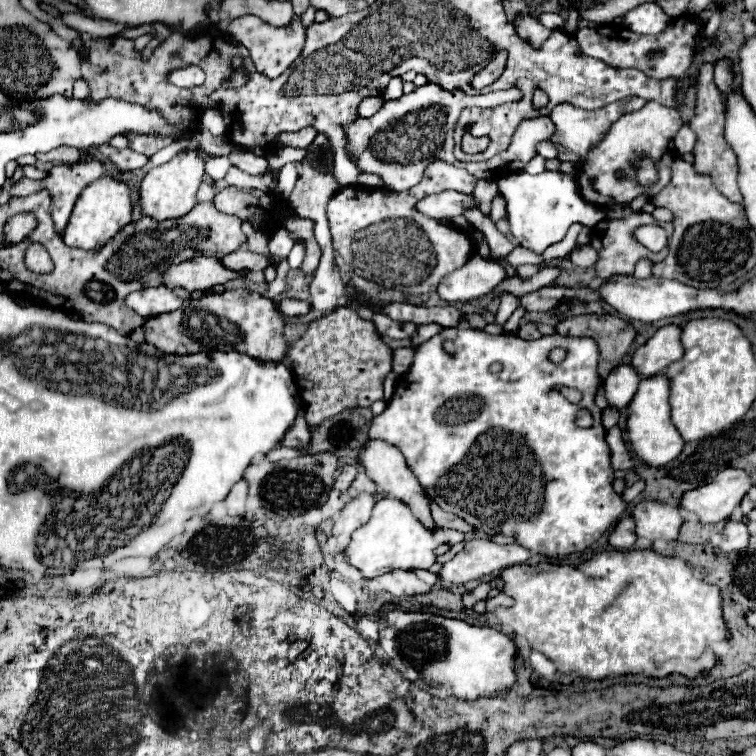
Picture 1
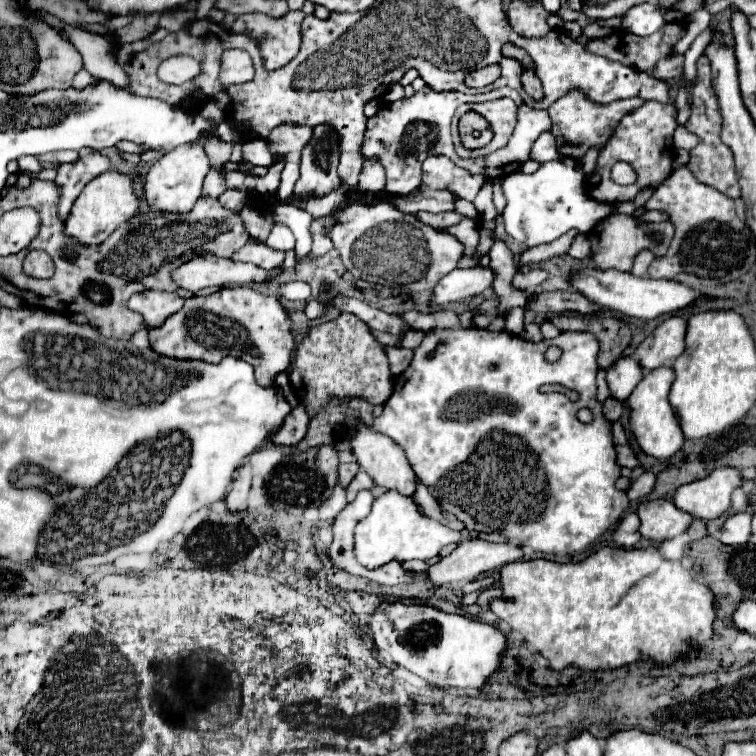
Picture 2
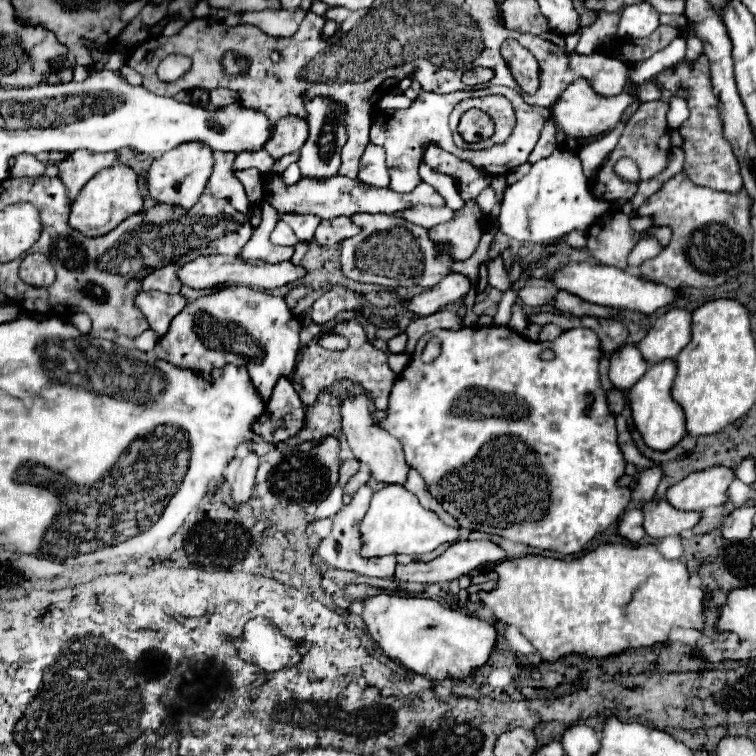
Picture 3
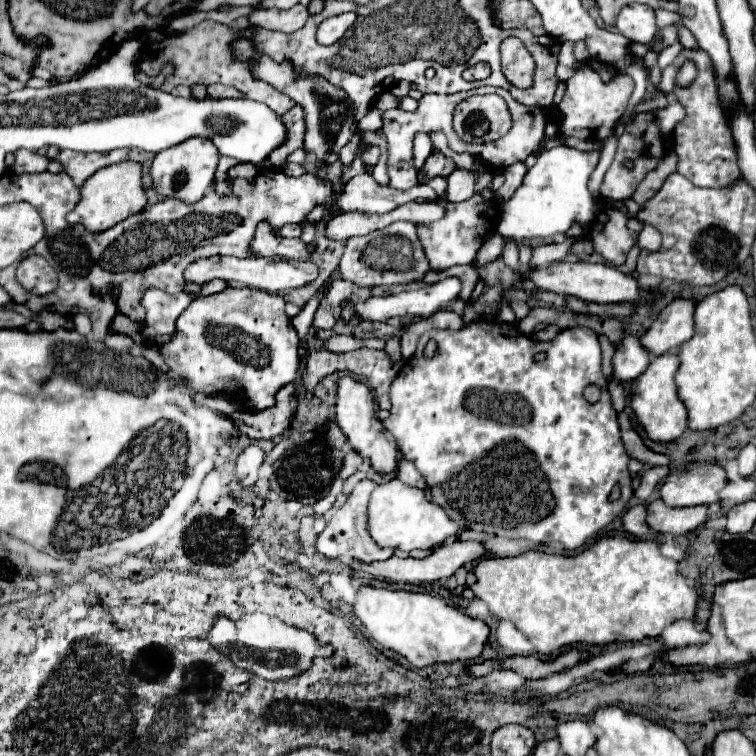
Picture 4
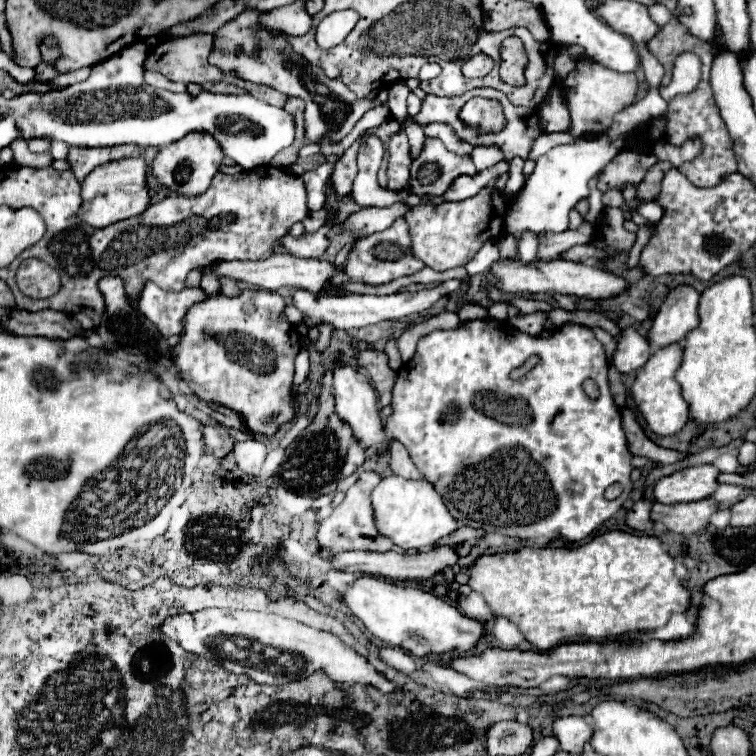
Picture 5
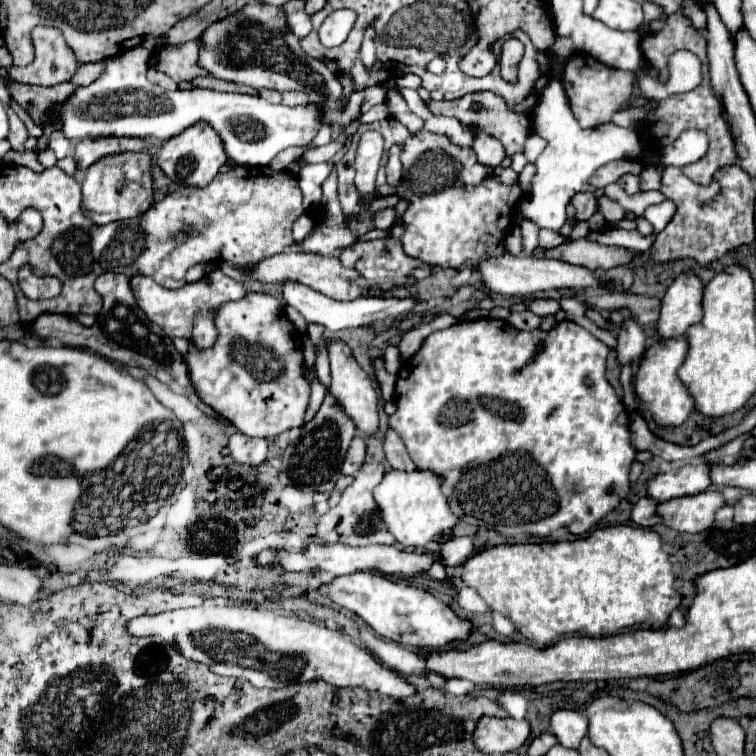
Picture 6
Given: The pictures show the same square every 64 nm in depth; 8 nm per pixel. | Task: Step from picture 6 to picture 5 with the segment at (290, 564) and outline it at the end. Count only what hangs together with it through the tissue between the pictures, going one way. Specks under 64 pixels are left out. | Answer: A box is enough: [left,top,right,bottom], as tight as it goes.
[330,546,460,580]

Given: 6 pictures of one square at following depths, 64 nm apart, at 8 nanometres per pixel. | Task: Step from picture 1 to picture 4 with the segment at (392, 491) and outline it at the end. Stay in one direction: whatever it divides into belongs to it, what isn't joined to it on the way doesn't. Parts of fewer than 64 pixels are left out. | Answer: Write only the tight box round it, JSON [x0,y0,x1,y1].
[336,376,400,478]

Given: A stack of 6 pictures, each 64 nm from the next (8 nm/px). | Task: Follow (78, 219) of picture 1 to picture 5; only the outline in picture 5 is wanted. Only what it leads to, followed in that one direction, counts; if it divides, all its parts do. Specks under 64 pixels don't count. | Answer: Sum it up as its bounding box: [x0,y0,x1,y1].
[76,158,150,228]

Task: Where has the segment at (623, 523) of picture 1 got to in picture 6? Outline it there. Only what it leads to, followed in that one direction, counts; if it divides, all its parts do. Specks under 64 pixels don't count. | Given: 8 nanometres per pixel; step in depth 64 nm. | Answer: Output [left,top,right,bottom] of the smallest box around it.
[630,498,662,528]

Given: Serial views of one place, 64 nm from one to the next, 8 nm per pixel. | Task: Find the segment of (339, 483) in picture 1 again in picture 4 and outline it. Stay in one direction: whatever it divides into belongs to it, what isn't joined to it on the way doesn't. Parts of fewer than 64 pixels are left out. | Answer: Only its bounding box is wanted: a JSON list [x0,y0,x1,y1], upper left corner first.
[270,424,362,506]

